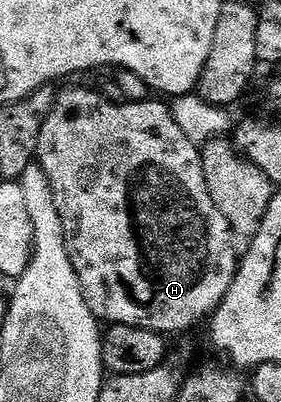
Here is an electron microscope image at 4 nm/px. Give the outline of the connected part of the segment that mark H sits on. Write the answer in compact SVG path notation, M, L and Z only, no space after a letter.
M72 86L65 88L64 92L60 91L56 95L53 110L49 110L49 118L45 118L45 126L41 126L37 162L45 170L45 178L49 178L49 186L53 186L53 198L57 198L57 214L61 214L61 226L65 226L65 246L69 250L73 270L77 270L77 278L81 282L85 302L95 319L108 325L137 326L160 334L168 334L167 332L187 334L194 324L199 324L202 320L204 323L219 307L233 282L237 267L235 241L231 239L229 222L225 222L225 214L221 214L221 210L213 206L213 198L209 198L209 186L205 186L200 145L190 141L182 133L174 120L172 109L167 104L163 105L162 99L148 98L114 104L100 96L98 91L90 92Z

